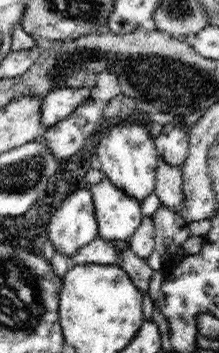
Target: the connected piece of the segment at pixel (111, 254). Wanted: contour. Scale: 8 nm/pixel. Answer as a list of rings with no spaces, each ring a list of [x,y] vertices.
[[[96,238],[90,244],[83,246],[72,256],[70,264],[84,265],[88,263],[98,263],[99,265],[116,265],[122,264],[122,249],[114,245],[112,241]]]

